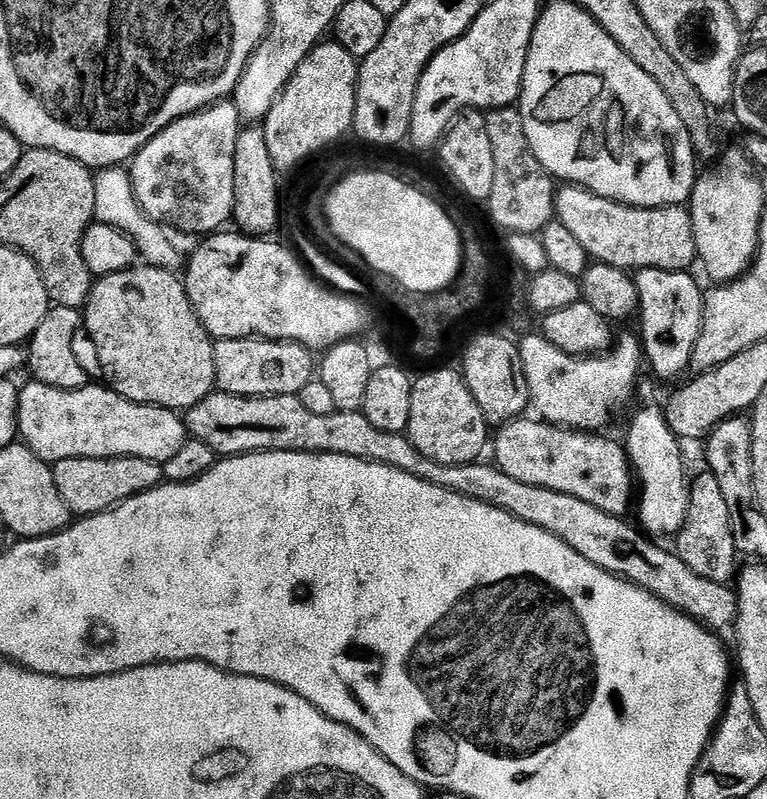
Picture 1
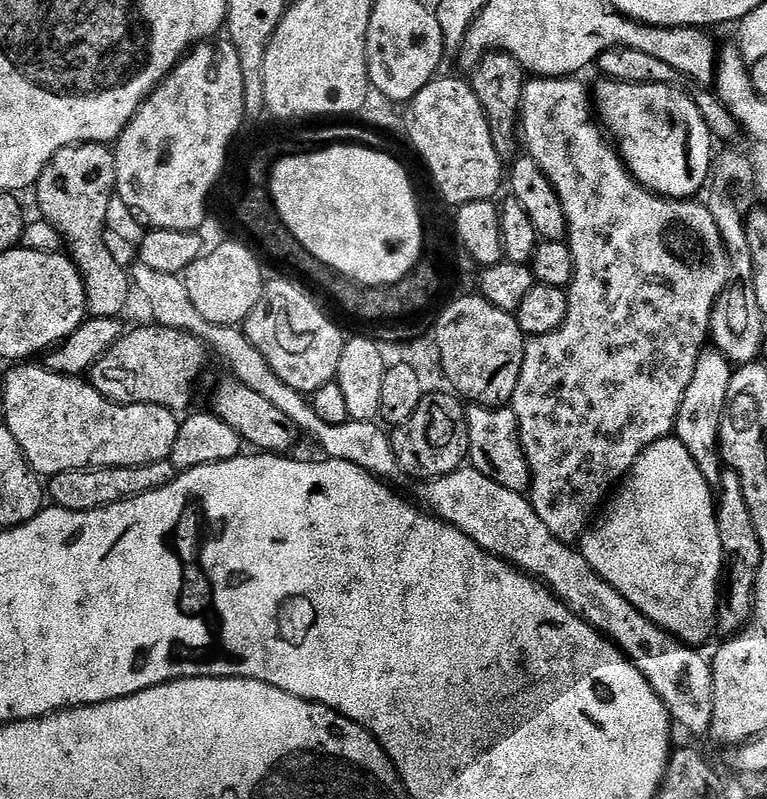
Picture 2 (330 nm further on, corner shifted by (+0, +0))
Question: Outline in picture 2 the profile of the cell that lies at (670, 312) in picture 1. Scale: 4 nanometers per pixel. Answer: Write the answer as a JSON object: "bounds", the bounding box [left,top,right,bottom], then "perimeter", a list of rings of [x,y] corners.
{"bounds":[675,347,734,482],"perimeter":[[[705,347],[700,353],[698,364],[694,366],[694,378],[690,378],[690,386],[686,386],[686,394],[682,398],[682,406],[678,410],[675,439],[690,450],[690,458],[702,470],[702,474],[710,482],[716,482],[722,469],[722,457],[720,455],[720,429],[722,427],[722,414],[726,402],[726,390],[730,390],[730,378],[734,368],[728,363],[728,359],[715,348]]]}

